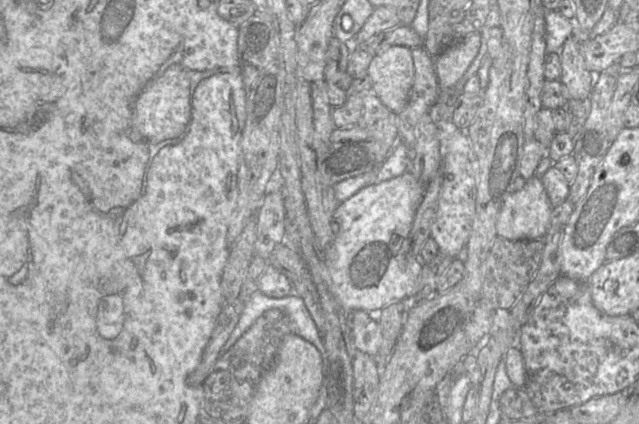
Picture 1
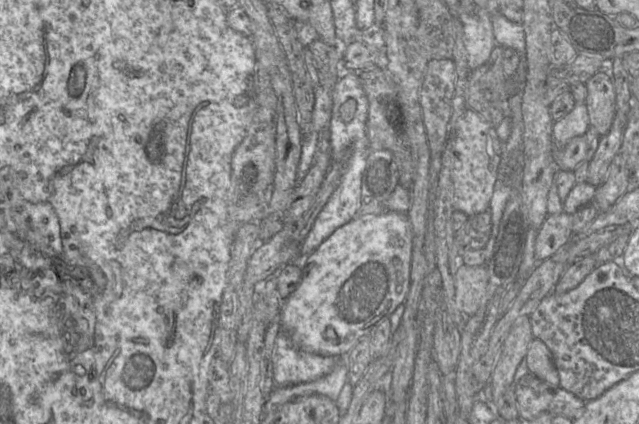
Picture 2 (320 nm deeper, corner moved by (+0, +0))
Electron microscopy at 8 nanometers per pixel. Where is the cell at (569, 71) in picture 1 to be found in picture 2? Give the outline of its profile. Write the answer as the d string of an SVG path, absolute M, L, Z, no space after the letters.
M600 70L585 85L587 96L584 103L588 110L589 124L596 129L599 136L603 136L610 130L616 113L616 94L613 82L605 71Z

